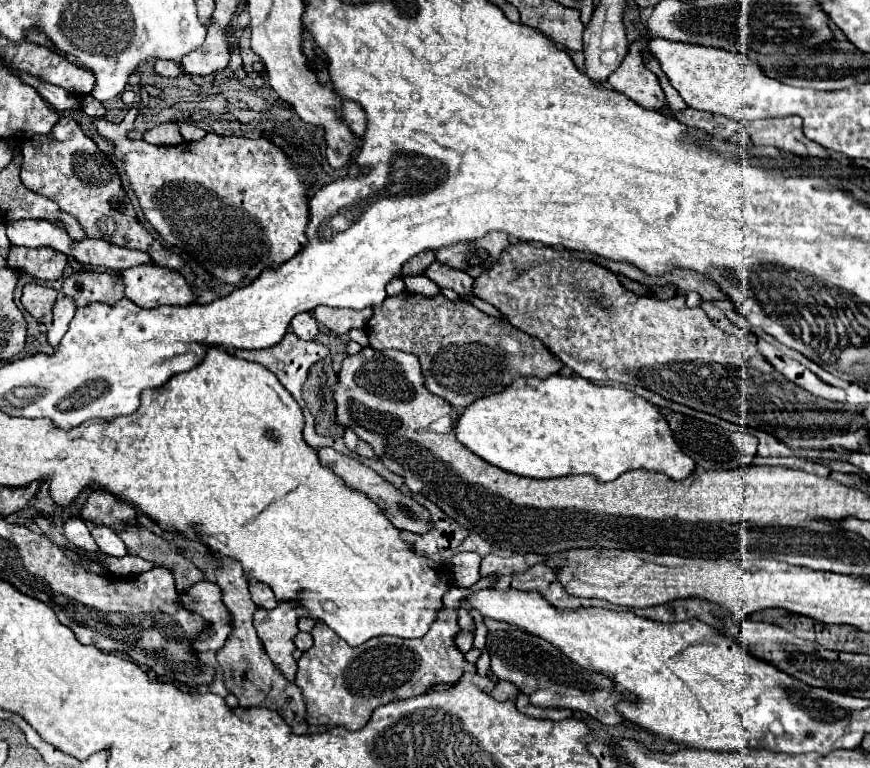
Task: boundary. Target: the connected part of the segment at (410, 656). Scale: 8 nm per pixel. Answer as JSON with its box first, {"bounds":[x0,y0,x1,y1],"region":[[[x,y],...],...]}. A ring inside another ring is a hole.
{"bounds":[295,587,475,731],"region":[[[451,587],[447,591],[447,607],[439,611],[435,623],[431,623],[429,631],[419,639],[375,637],[359,647],[351,647],[343,643],[343,639],[339,639],[325,623],[317,621],[311,631],[315,645],[297,661],[299,669],[295,677],[297,687],[303,691],[309,725],[345,727],[347,731],[357,731],[365,727],[371,713],[385,703],[427,693],[441,683],[455,683],[465,671],[475,673],[475,663],[469,663],[453,641],[459,633],[459,603],[473,591],[473,587]]]}

